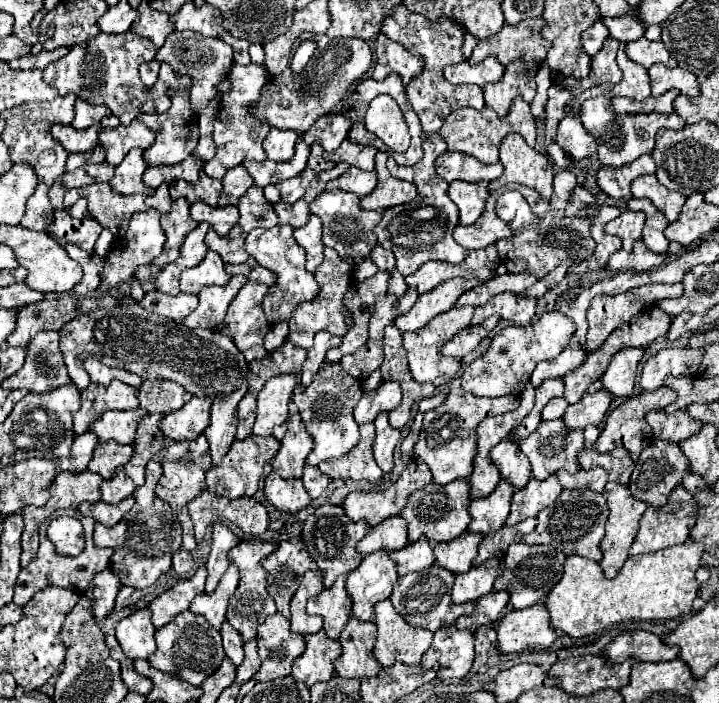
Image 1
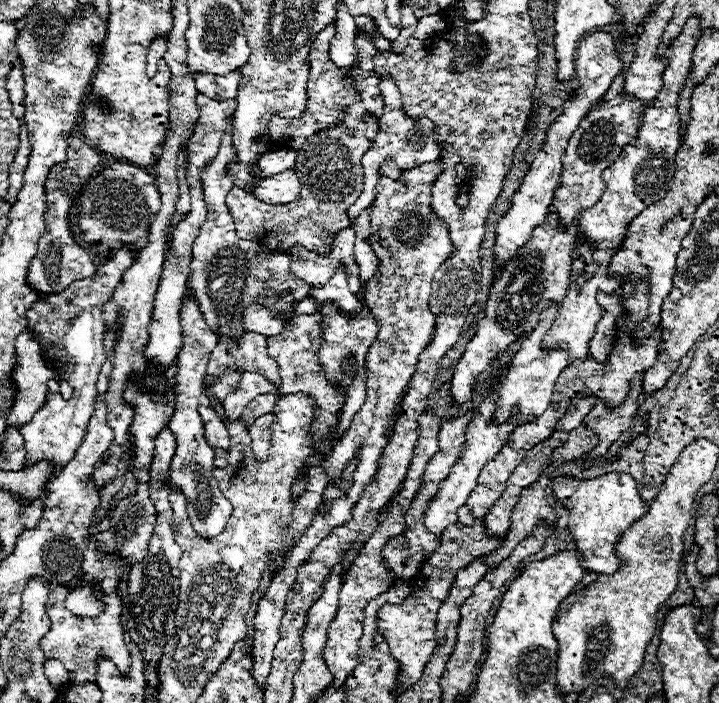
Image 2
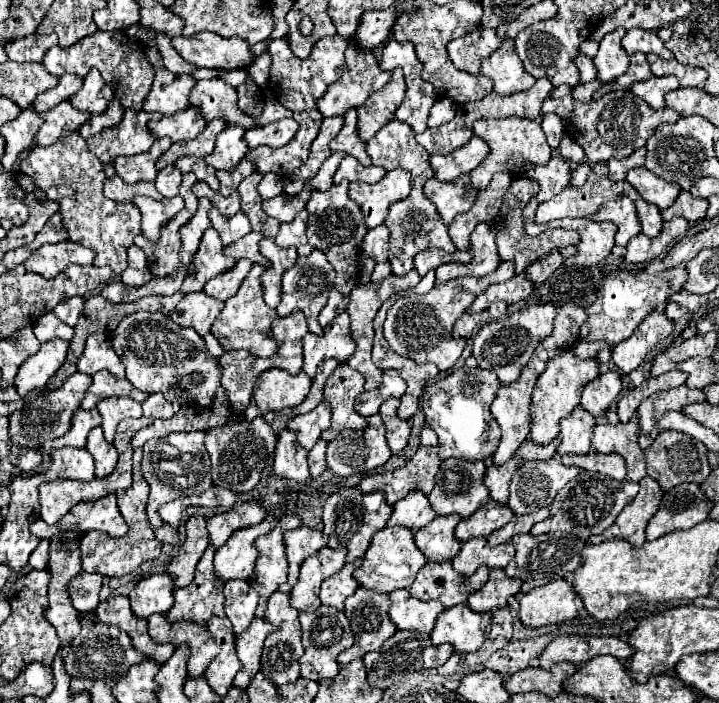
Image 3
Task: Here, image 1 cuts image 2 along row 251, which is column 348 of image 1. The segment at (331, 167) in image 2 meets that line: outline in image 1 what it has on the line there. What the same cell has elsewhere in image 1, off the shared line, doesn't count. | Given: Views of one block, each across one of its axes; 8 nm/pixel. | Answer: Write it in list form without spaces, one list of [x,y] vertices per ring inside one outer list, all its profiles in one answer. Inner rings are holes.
[[[326,248],[324,250],[324,262],[316,268],[314,272],[316,282],[320,284],[320,292],[312,302],[304,302],[304,306],[300,306],[300,310],[296,312],[298,316],[292,316],[290,324],[290,332],[288,332],[288,342],[292,342],[294,346],[300,348],[312,348],[312,340],[314,334],[320,330],[328,330],[334,336],[344,336],[348,332],[348,328],[352,326],[352,314],[348,312],[348,308],[344,306],[342,298],[352,282],[352,268],[342,268],[342,258],[338,256],[336,250]]]

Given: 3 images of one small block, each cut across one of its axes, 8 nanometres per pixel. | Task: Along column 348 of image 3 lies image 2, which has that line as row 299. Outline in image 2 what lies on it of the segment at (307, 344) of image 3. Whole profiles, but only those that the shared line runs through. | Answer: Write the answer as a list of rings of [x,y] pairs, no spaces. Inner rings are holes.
[[[340,268],[326,286],[312,288],[312,296],[318,302],[330,302],[334,300],[344,312],[358,312],[358,298],[348,290],[348,282],[344,276],[344,268]]]

